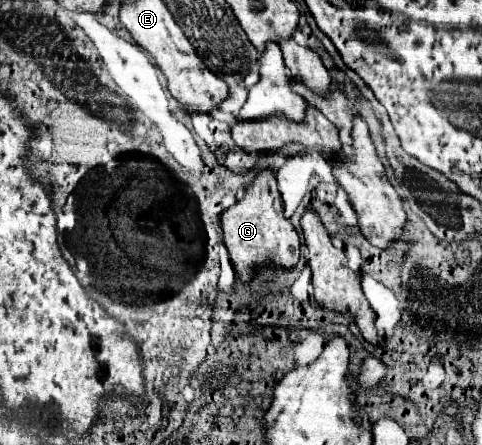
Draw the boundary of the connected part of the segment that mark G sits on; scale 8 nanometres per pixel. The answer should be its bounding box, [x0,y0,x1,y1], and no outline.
[221,169,299,281]

